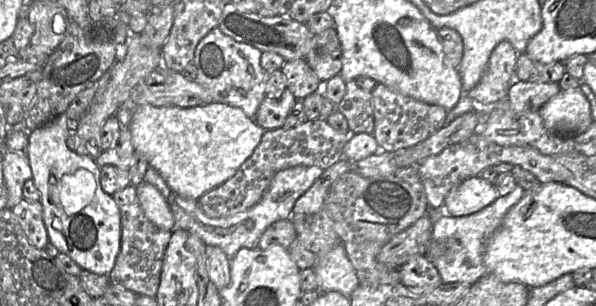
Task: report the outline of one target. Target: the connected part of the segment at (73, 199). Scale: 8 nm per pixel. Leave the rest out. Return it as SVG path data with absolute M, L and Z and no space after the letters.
M77 169L62 178L60 199L68 215L74 214L92 202L97 188L94 175L86 169Z

